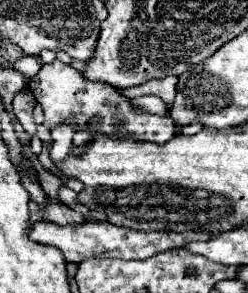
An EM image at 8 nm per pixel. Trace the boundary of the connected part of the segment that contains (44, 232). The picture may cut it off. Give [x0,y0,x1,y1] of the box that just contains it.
[29,221,209,263]

